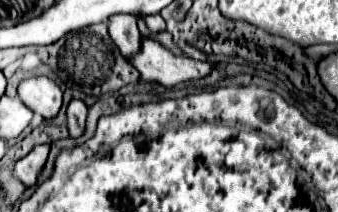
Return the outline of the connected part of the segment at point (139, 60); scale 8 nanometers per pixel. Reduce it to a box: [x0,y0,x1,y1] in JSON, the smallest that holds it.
[131,38,213,88]

